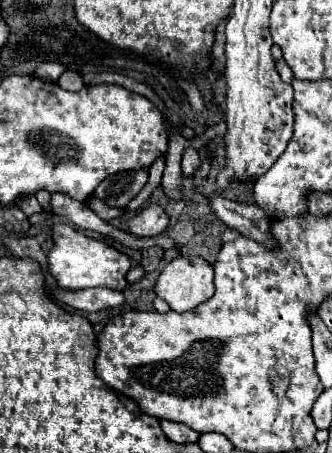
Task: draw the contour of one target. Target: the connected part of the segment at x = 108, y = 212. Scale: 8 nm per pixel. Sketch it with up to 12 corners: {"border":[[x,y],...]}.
{"border":[[91,197],[87,205],[105,221],[123,215],[123,209],[107,207]]}

